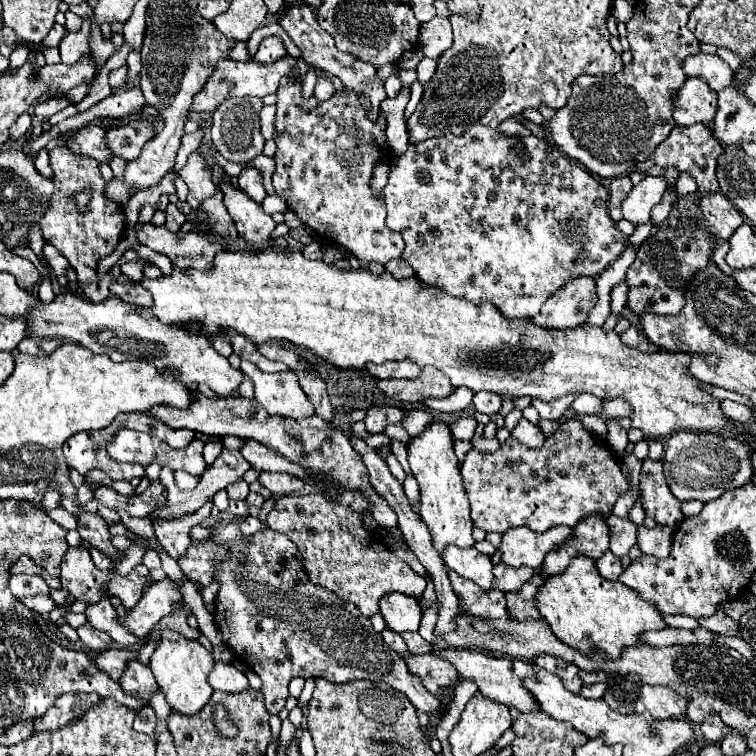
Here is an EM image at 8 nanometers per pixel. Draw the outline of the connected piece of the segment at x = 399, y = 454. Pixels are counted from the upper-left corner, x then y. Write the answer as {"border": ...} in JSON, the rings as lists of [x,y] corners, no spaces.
{"border":[[[392,440],[392,442],[390,442],[390,450],[392,450],[392,452],[394,452],[394,456],[398,458],[398,462],[402,464],[404,472],[408,472],[408,474],[410,474],[410,468],[408,468],[408,462],[406,462],[406,456],[408,456],[408,452],[406,452],[406,446],[404,446],[402,442],[396,442],[396,440]]]}

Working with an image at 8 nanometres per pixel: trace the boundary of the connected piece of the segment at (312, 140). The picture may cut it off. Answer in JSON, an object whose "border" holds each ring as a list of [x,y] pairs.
{"border":[[[286,78],[284,86],[280,86],[274,122],[274,140],[278,144],[278,152],[274,156],[276,172],[272,176],[272,186],[276,194],[286,198],[288,210],[292,210],[306,226],[310,226],[324,242],[344,246],[362,264],[372,260],[386,264],[394,258],[400,258],[404,252],[404,240],[400,234],[390,232],[386,226],[384,202],[372,198],[370,192],[370,176],[376,162],[380,162],[380,158],[388,158],[384,130],[384,114],[380,114],[376,124],[368,122],[366,112],[352,90],[336,92],[328,102],[318,102],[316,98],[304,100],[300,82],[294,78]]]}

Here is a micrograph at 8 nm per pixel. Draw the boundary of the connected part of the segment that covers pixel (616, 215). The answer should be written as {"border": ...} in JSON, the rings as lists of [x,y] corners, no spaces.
{"border":[[[620,176],[620,178],[614,178],[608,186],[610,190],[610,200],[608,200],[608,212],[610,212],[610,218],[612,220],[622,220],[622,210],[620,210],[620,204],[622,200],[628,196],[628,190],[632,190],[632,182],[628,176]]]}

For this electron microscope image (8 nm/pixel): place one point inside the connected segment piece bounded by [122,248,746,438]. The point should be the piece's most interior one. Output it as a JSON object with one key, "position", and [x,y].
{"position":[350,317]}

